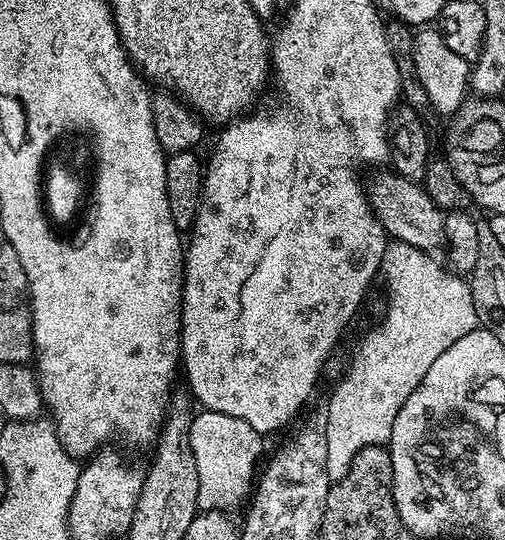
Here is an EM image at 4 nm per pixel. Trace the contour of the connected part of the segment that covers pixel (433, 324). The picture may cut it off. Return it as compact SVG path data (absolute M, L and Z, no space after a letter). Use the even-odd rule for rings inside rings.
M444 265L397 266L397 270L393 270L393 278L389 278L383 284L383 291L389 297L389 307L386 308L381 323L374 330L367 331L365 339L358 344L357 355L354 356L349 371L342 376L341 383L334 388L333 395L330 396L329 403L327 403L327 472L331 476L338 473L337 458L341 458L339 466L344 471L351 468L351 460L355 460L355 456L363 448L385 446L388 443L391 436L391 424L395 424L395 416L399 416L399 408L403 408L403 404L407 404L407 396L411 396L411 392L415 392L415 388L419 388L419 380L423 380L423 376L427 376L427 368L431 368L431 364L435 364L435 360L439 360L439 356L443 356L443 352L447 352L447 348L451 348L451 344L455 344L455 340L463 340L463 336L467 336L467 332L478 329L479 326L475 316L475 300L471 300L471 288L468 281L464 277L448 272Z

